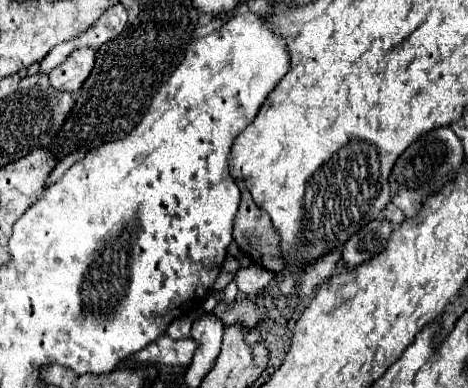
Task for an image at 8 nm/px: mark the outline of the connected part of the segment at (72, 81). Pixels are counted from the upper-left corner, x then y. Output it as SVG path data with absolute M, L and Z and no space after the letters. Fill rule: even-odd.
M88 47L72 51L66 57L66 61L62 61L58 67L50 71L50 85L58 91L76 93L94 69L94 61L96 53Z

